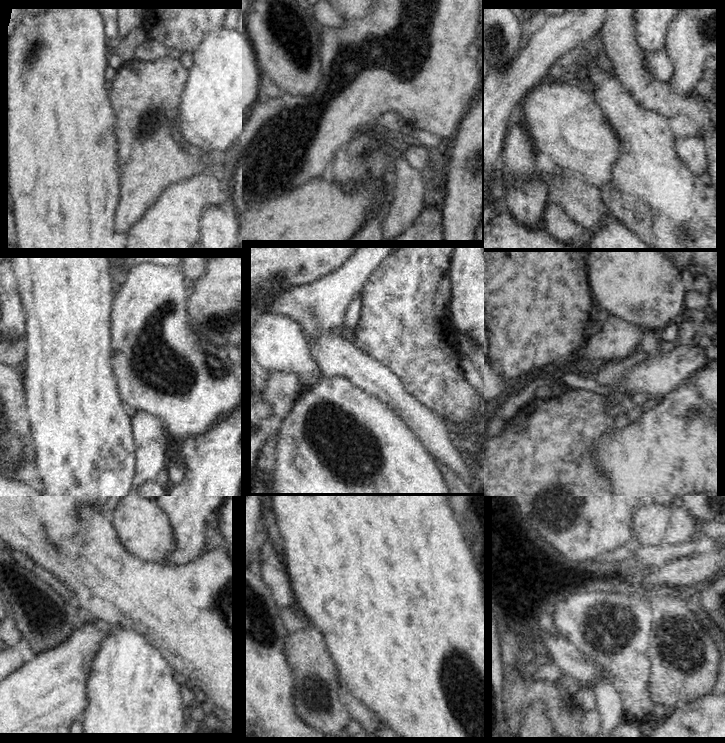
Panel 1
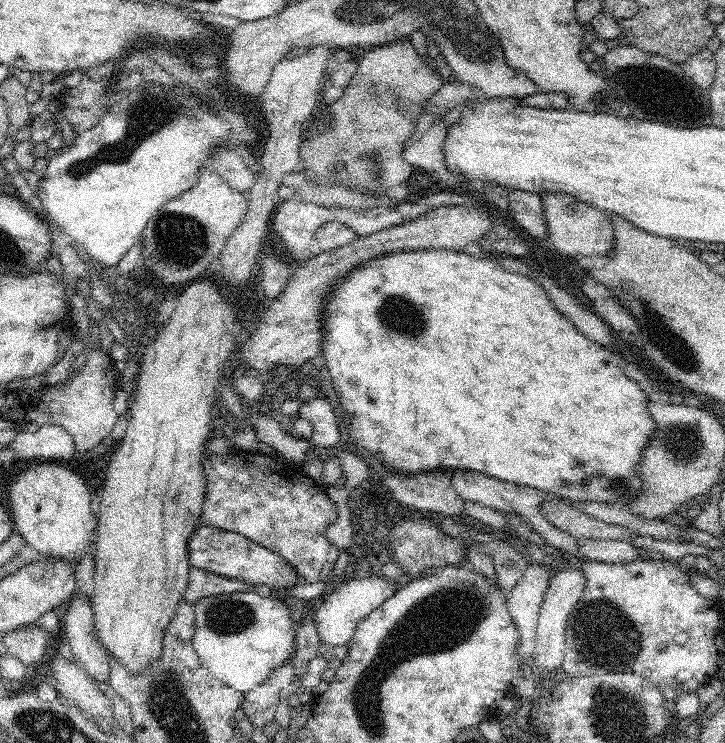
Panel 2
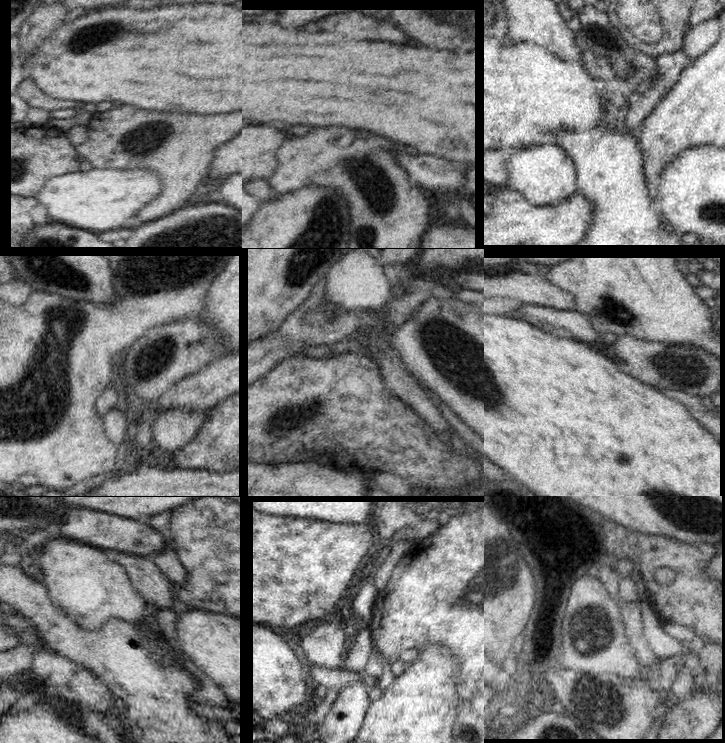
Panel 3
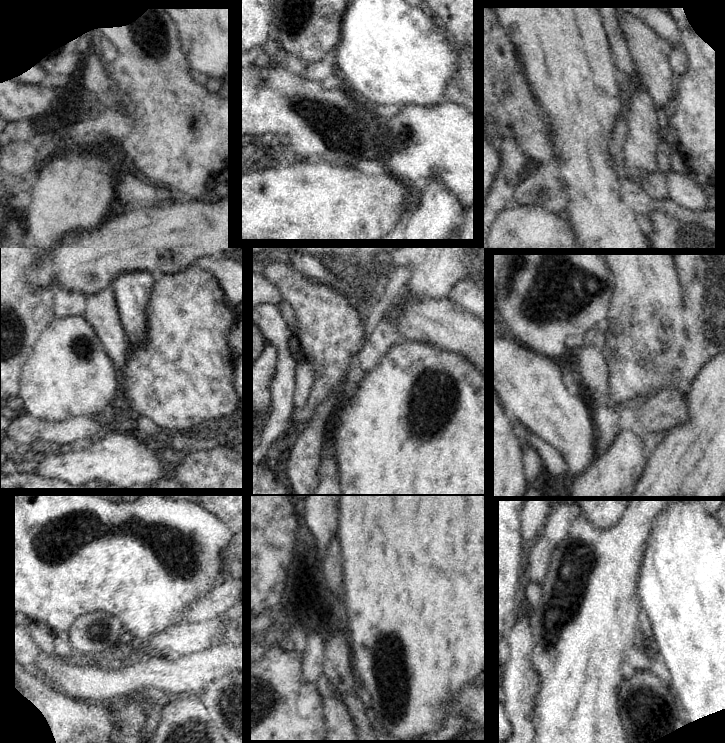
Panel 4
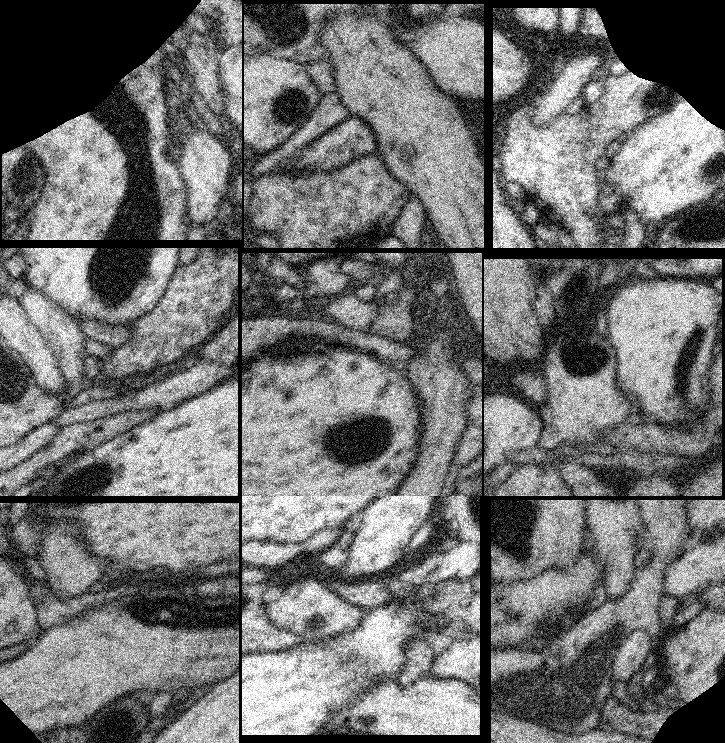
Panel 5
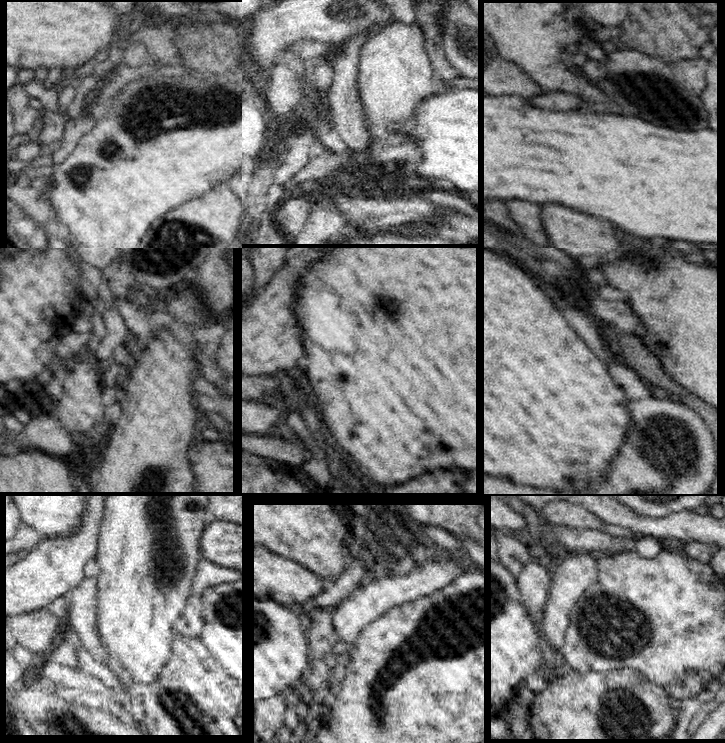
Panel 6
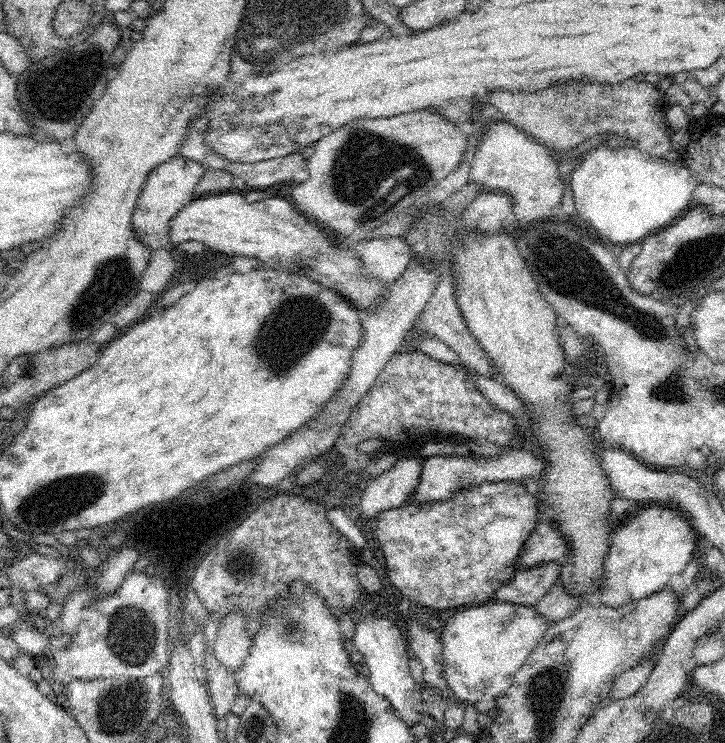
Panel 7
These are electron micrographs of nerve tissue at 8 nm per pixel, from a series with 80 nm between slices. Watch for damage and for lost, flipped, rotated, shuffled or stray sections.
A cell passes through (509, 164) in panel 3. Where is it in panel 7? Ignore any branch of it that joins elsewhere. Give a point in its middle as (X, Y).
(169, 188)

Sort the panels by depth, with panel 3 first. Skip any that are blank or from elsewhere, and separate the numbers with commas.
3, 1, 7, 4, 5, 2, 6

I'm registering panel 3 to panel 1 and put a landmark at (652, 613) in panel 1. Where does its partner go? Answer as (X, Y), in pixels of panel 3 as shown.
(572, 671)

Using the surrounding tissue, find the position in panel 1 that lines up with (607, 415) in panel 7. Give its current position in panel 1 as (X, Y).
(425, 127)

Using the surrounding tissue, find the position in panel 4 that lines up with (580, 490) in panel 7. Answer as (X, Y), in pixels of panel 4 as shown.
(151, 242)

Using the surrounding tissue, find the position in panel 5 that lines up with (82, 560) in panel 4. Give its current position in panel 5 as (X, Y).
(94, 132)

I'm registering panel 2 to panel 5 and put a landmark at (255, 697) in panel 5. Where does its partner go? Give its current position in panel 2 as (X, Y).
(673, 191)

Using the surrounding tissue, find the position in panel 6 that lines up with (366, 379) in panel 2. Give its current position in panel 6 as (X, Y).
(359, 376)

